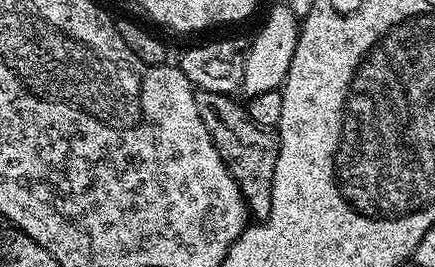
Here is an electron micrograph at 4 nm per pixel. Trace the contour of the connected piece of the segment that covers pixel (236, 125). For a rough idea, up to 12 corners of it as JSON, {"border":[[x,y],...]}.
{"border":[[226,92],[195,101],[256,221],[269,218],[279,146]]}

